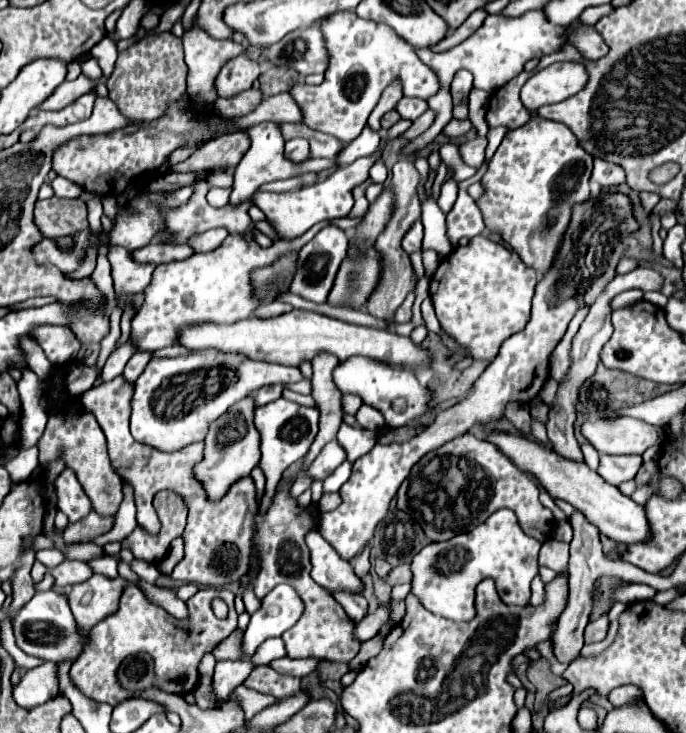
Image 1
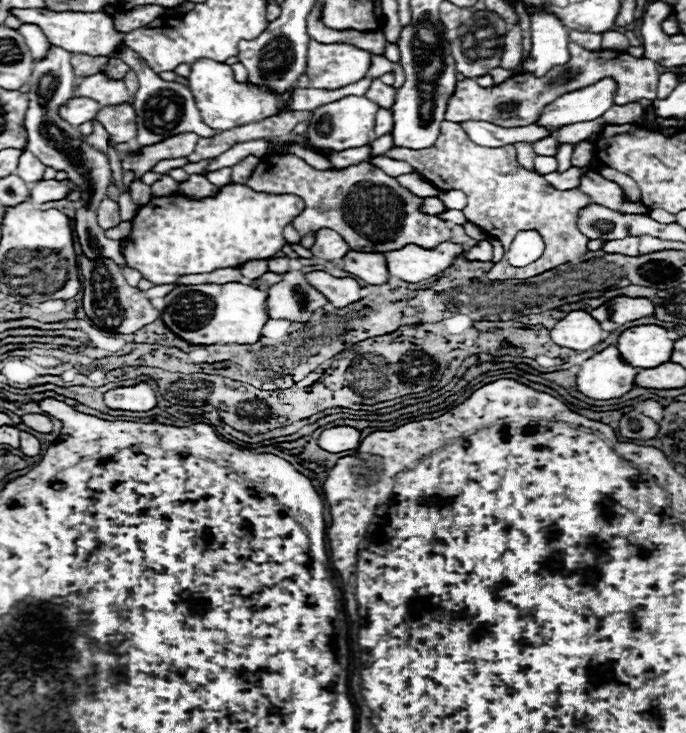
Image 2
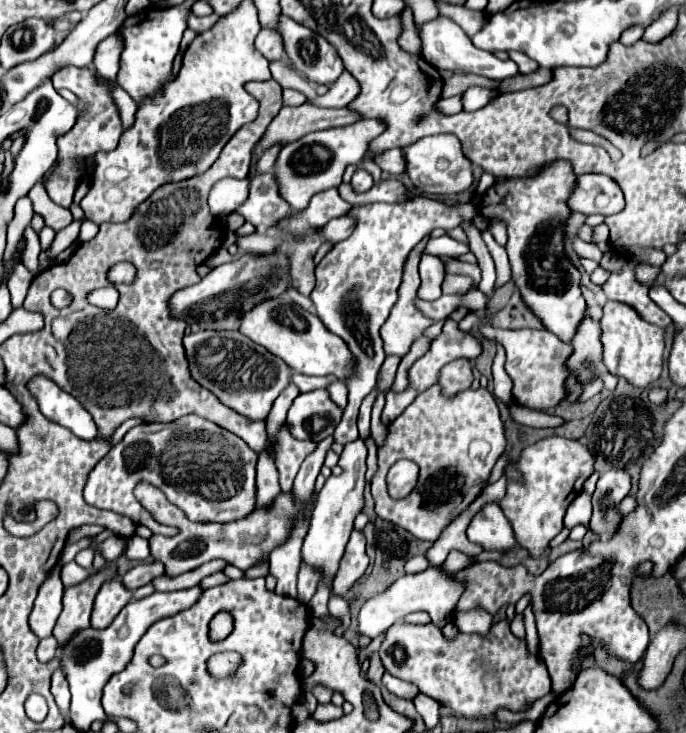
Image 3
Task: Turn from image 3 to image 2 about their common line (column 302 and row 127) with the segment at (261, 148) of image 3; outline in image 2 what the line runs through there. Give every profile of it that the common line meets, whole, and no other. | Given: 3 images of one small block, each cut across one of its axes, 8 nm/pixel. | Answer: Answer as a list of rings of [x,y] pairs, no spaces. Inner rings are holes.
[[[120,104],[116,108],[102,108],[96,120],[106,128],[114,142],[130,142],[136,138],[136,112],[130,104]]]

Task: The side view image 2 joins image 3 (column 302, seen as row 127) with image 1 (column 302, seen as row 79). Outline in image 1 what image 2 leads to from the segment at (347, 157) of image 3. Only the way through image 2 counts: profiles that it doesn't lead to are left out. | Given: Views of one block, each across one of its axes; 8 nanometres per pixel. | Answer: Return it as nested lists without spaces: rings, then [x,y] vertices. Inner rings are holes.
[[[292,138],[292,140],[286,142],[284,154],[292,162],[302,162],[302,160],[310,158],[310,150],[308,148],[310,148],[308,146],[308,140],[304,140],[304,138]]]

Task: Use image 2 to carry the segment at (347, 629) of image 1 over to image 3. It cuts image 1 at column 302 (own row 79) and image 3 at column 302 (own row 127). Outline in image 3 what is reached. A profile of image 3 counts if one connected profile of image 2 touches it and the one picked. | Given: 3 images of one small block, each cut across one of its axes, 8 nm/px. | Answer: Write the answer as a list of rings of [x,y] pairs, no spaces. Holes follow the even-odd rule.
[[[146,482],[138,484],[138,488],[134,490],[134,496],[154,516],[156,522],[178,528],[176,536],[152,536],[150,538],[152,558],[166,564],[166,574],[168,576],[184,574],[184,572],[194,570],[194,568],[198,568],[198,566],[202,566],[204,562],[210,562],[210,560],[226,560],[228,564],[234,564],[240,570],[248,570],[244,566],[252,566],[254,562],[250,562],[252,556],[246,548],[248,546],[246,542],[262,542],[262,562],[268,562],[270,552],[274,548],[282,546],[290,538],[296,520],[304,512],[312,510],[316,506],[316,500],[318,500],[316,490],[312,492],[310,500],[306,500],[306,502],[292,500],[292,492],[280,492],[270,506],[254,508],[248,516],[244,516],[240,520],[226,522],[226,524],[196,524],[196,522],[186,520],[184,512],[180,508],[176,508],[174,504],[170,504],[166,500],[166,496],[162,496],[162,492],[158,488],[154,488],[152,484],[146,484]],[[162,512],[168,514],[168,516],[162,516]]]

